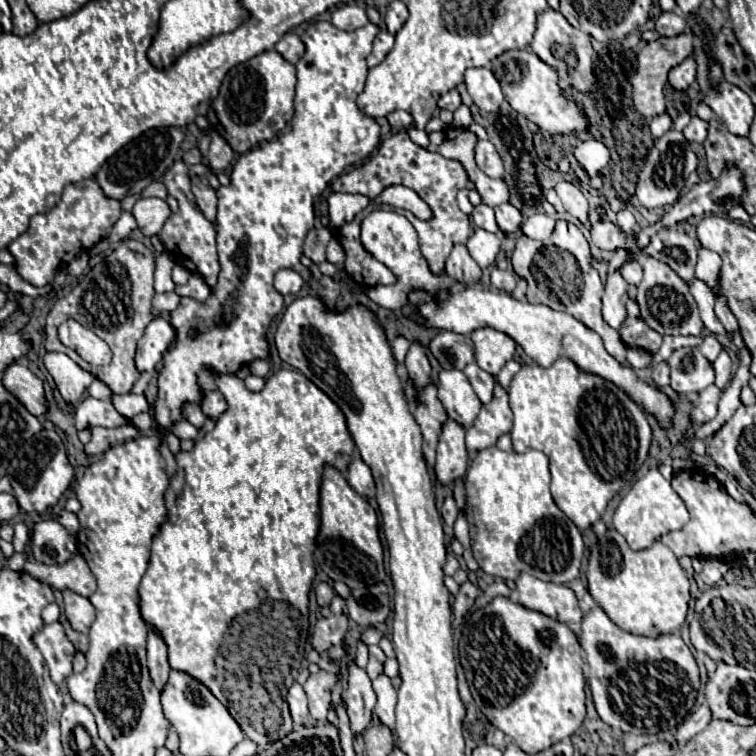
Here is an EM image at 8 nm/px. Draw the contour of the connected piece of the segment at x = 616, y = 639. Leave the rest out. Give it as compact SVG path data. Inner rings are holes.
M593 607L581 621L579 643L587 655L587 683L595 709L607 725L625 733L653 735L677 727L691 711L699 689L699 667L677 633L639 637L619 629L601 607Z

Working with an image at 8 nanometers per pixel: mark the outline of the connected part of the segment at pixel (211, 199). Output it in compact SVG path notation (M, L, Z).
M199 177L199 179L193 179L191 181L191 191L197 199L197 205L199 209L203 211L203 215L213 221L215 213L217 213L217 195L213 191L213 187L209 185L209 181L205 177Z

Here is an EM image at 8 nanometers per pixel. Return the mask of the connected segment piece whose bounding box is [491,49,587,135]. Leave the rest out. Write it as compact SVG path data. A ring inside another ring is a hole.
M517 49L515 57L513 53L509 53L505 57L499 57L499 61L493 61L491 71L499 79L509 105L517 113L525 115L529 121L539 125L539 129L545 129L551 135L587 129L587 119L581 115L581 107L567 101L561 95L561 89L557 85L557 73L551 67L547 67L535 53L525 53Z

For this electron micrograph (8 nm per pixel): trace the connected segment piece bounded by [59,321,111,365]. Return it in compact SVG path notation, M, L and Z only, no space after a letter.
M65 321L59 327L61 343L75 349L89 365L107 365L111 361L111 349L93 331L85 329L77 321Z

